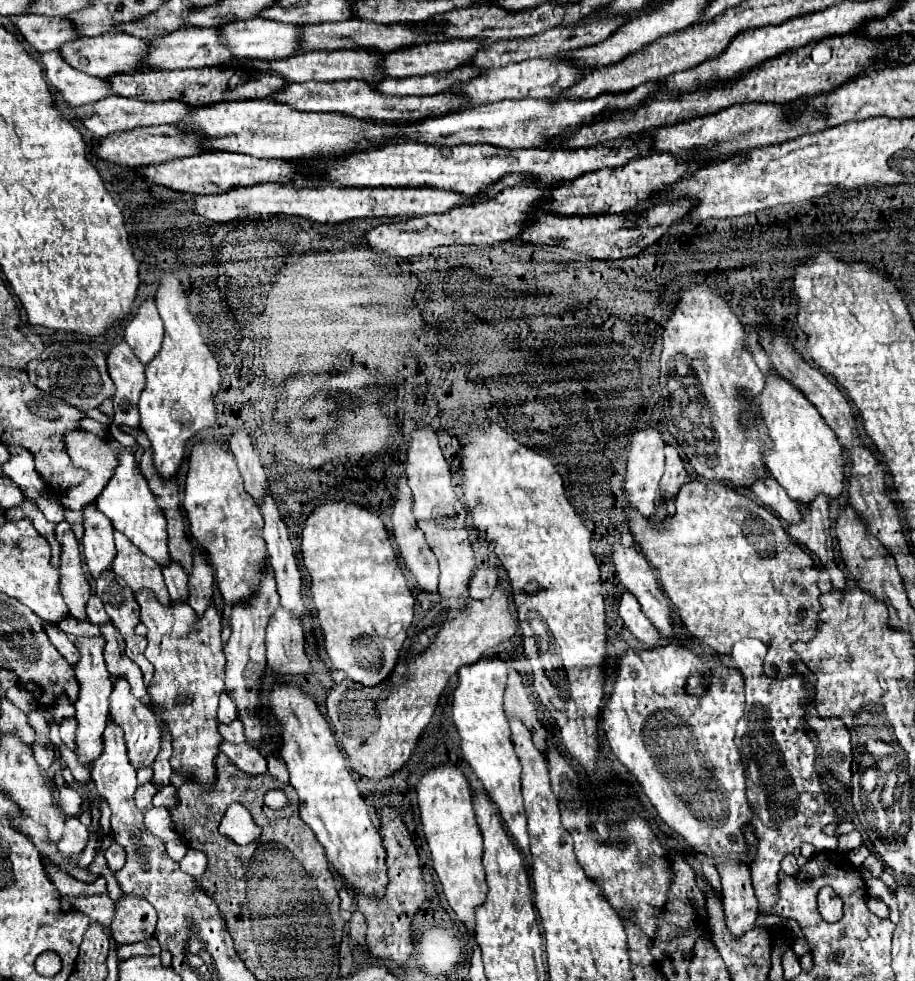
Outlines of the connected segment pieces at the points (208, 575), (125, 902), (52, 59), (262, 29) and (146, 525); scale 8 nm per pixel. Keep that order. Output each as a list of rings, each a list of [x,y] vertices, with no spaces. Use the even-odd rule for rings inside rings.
[[[194,552],[194,556],[196,556],[196,564],[192,568],[192,574],[188,576],[190,578],[188,604],[196,610],[196,614],[204,614],[210,608],[214,596],[214,576],[208,562],[198,552]]]
[[[122,894],[114,906],[116,914],[112,918],[112,936],[118,944],[136,944],[154,936],[158,914],[146,898]]]
[[[44,52],[40,58],[44,62],[48,82],[64,96],[64,100],[70,106],[92,104],[112,94],[108,80],[100,80],[84,72],[76,72],[76,68],[72,68],[68,62],[60,60],[58,52]]]
[[[260,16],[252,20],[234,20],[224,26],[218,26],[220,42],[232,52],[234,58],[258,58],[258,60],[282,60],[284,56],[296,54],[296,32],[300,26],[296,24],[280,24],[274,20],[264,20]]]
[[[108,438],[106,444],[110,448],[120,450],[120,466],[116,468],[116,474],[112,476],[110,484],[96,498],[96,506],[100,508],[100,512],[104,512],[104,516],[108,516],[108,520],[112,522],[112,526],[118,532],[122,532],[128,540],[132,540],[132,544],[136,544],[136,548],[140,548],[142,554],[146,554],[148,558],[156,560],[156,564],[160,568],[166,568],[170,564],[168,534],[166,534],[164,514],[156,506],[156,496],[150,492],[148,482],[144,480],[142,472],[134,464],[134,452],[130,448],[120,446],[114,438]]]

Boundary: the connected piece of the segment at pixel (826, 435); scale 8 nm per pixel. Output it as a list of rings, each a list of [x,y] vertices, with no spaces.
[[[774,374],[766,380],[764,392],[752,402],[758,404],[760,418],[764,420],[774,444],[772,452],[768,452],[768,472],[772,472],[786,494],[802,506],[810,506],[820,494],[824,494],[828,500],[836,500],[840,494],[844,494],[844,446],[838,442],[836,434],[816,412],[816,408],[808,404],[804,394]]]

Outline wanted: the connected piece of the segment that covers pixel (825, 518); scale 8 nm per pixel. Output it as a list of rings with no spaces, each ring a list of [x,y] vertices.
[[[812,504],[812,508],[802,508],[804,516],[800,524],[792,524],[788,528],[788,536],[804,550],[812,552],[818,558],[818,566],[830,572],[830,582],[838,590],[844,588],[846,576],[834,564],[834,548],[832,548],[832,520],[828,508],[822,510],[820,504]]]

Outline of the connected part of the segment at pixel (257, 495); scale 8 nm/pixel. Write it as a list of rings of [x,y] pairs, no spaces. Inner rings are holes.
[[[238,432],[230,438],[230,452],[238,462],[238,470],[244,478],[244,488],[262,506],[262,498],[268,494],[268,476],[264,466],[260,464],[258,452],[252,446],[252,440],[246,432]]]

